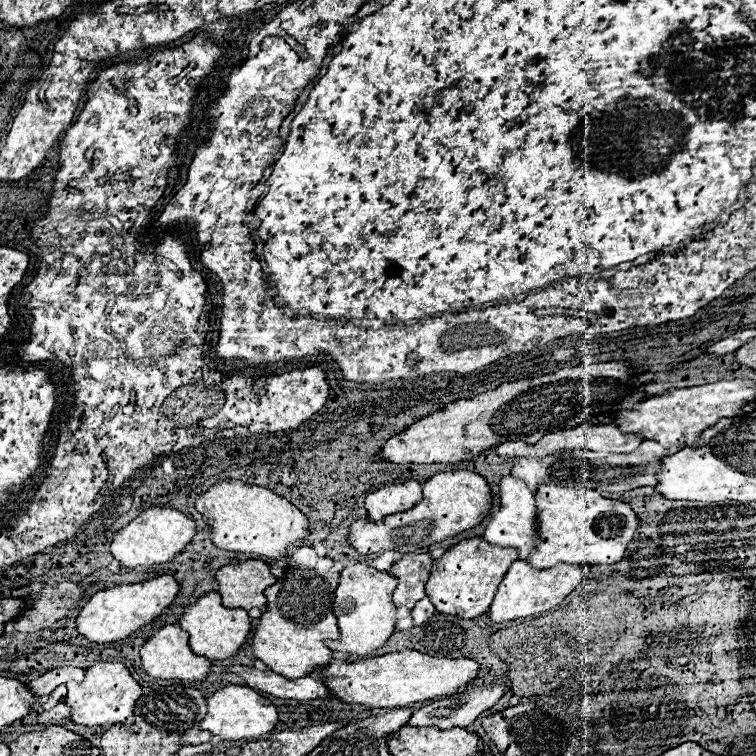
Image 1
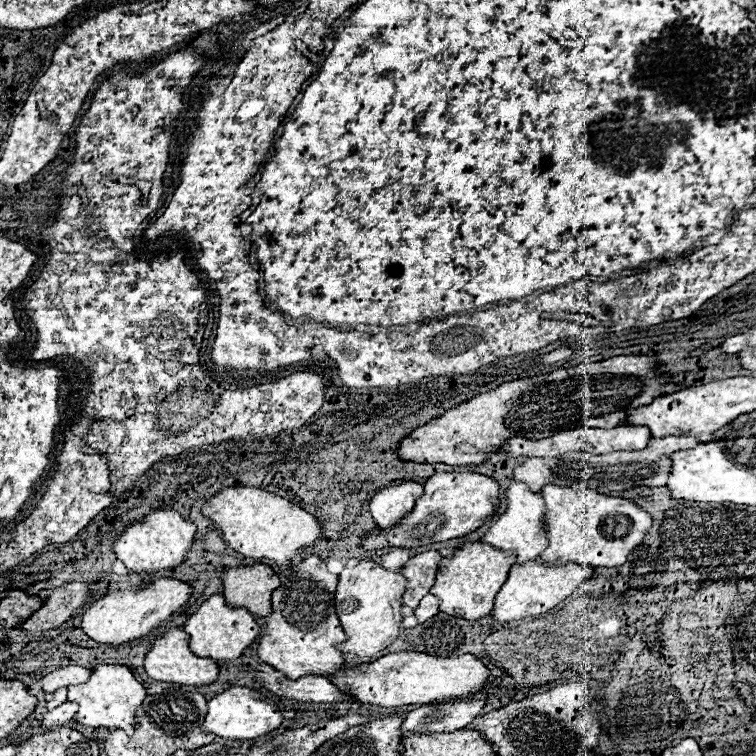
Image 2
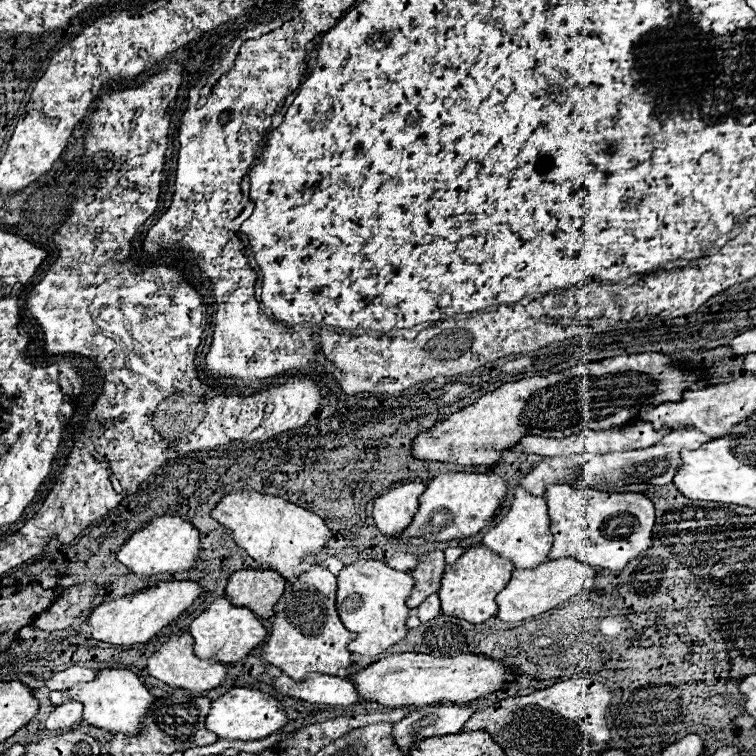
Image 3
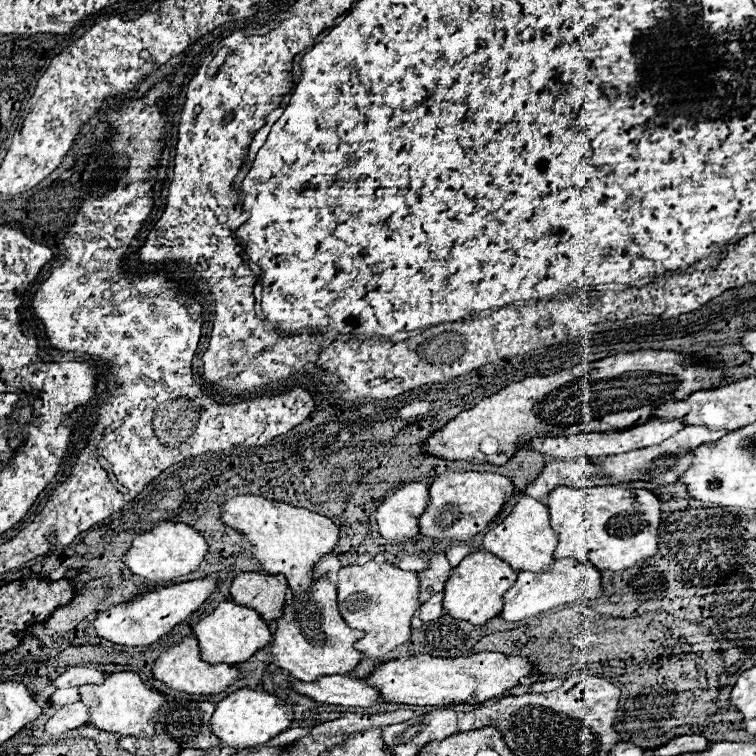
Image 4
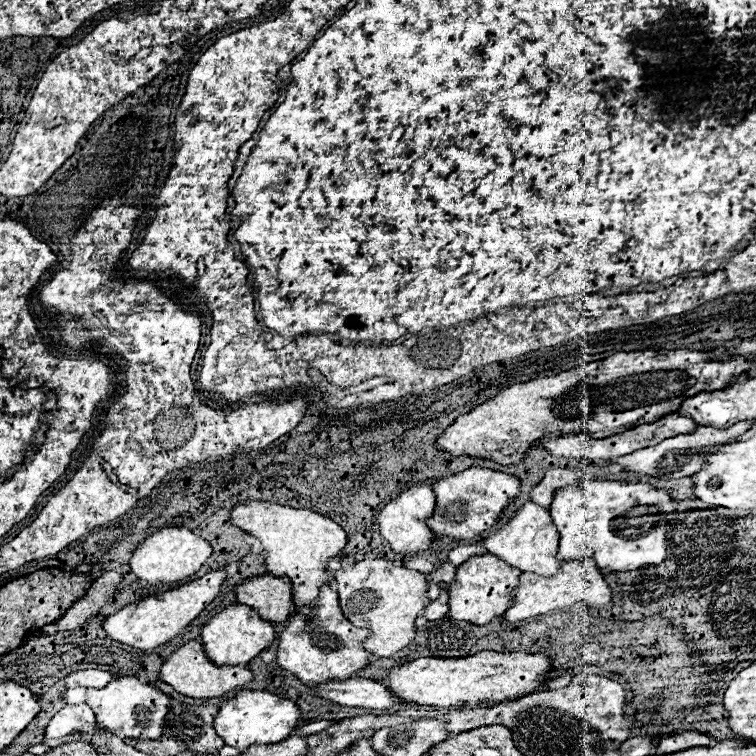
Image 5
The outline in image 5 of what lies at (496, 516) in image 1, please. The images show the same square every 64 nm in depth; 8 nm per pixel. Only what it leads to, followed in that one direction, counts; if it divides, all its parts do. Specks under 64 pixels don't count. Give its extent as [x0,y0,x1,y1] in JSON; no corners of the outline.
[484,500,560,576]

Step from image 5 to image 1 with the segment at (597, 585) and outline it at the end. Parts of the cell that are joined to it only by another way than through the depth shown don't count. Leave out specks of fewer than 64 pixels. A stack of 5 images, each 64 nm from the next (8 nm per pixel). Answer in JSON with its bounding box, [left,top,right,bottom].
[488,560,584,622]

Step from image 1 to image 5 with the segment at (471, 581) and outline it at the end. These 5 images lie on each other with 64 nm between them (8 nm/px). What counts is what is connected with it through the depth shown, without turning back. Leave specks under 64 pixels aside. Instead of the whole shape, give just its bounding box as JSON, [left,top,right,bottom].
[448,554,520,626]

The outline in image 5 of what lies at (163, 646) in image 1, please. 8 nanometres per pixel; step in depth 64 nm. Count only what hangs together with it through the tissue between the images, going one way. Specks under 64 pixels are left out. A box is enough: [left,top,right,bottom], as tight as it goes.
[160,640,252,698]

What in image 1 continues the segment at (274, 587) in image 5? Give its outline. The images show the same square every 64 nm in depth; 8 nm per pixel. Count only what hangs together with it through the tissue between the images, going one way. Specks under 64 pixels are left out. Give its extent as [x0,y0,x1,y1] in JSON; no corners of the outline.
[216,560,276,610]

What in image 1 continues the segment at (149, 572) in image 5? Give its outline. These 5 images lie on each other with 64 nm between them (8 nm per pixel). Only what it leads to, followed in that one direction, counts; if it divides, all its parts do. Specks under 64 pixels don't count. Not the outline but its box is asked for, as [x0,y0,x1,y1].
[110,508,196,568]

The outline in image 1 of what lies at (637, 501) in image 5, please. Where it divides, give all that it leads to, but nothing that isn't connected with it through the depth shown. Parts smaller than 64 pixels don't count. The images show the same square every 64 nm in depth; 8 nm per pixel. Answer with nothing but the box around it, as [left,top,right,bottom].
[528,484,638,568]

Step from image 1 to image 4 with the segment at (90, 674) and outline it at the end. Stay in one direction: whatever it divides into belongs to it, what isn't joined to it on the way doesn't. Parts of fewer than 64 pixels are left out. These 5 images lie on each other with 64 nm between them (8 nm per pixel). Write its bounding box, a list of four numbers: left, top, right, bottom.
[78,672,166,736]

